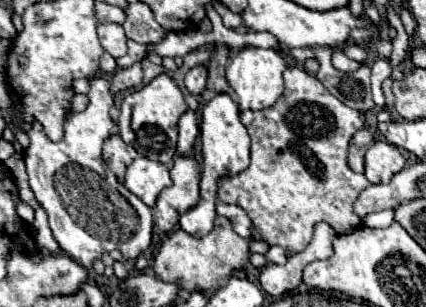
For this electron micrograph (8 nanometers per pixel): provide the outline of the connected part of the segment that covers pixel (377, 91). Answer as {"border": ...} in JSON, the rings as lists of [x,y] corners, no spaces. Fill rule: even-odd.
{"border":[[[376,60],[374,66],[372,66],[372,96],[374,96],[376,106],[380,106],[380,108],[386,106],[382,82],[390,76],[390,72],[392,72],[392,66],[390,66],[388,60]]]}

